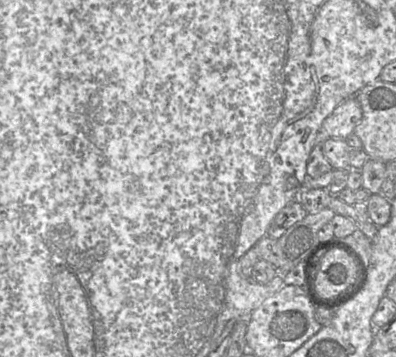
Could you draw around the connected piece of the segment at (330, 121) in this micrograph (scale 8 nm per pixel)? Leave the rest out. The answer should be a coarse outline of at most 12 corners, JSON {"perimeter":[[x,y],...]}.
{"perimeter":[[356,96],[345,99],[323,120],[329,138],[346,139],[363,116]]}

